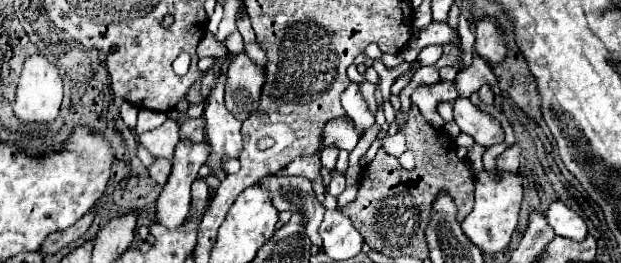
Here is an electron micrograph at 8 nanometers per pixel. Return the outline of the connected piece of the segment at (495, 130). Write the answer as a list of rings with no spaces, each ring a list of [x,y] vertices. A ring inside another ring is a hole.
[[[458,97],[454,103],[454,121],[460,127],[460,131],[474,137],[478,145],[492,147],[498,143],[504,143],[504,131],[498,119],[492,115],[478,111],[470,99]]]

